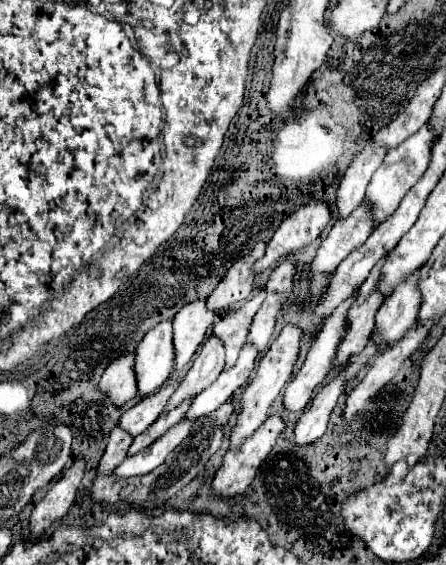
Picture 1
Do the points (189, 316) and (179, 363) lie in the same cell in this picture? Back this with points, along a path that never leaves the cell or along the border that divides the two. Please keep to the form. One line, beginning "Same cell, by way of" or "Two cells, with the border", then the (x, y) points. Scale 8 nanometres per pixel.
Same cell, by way of (181, 340)

